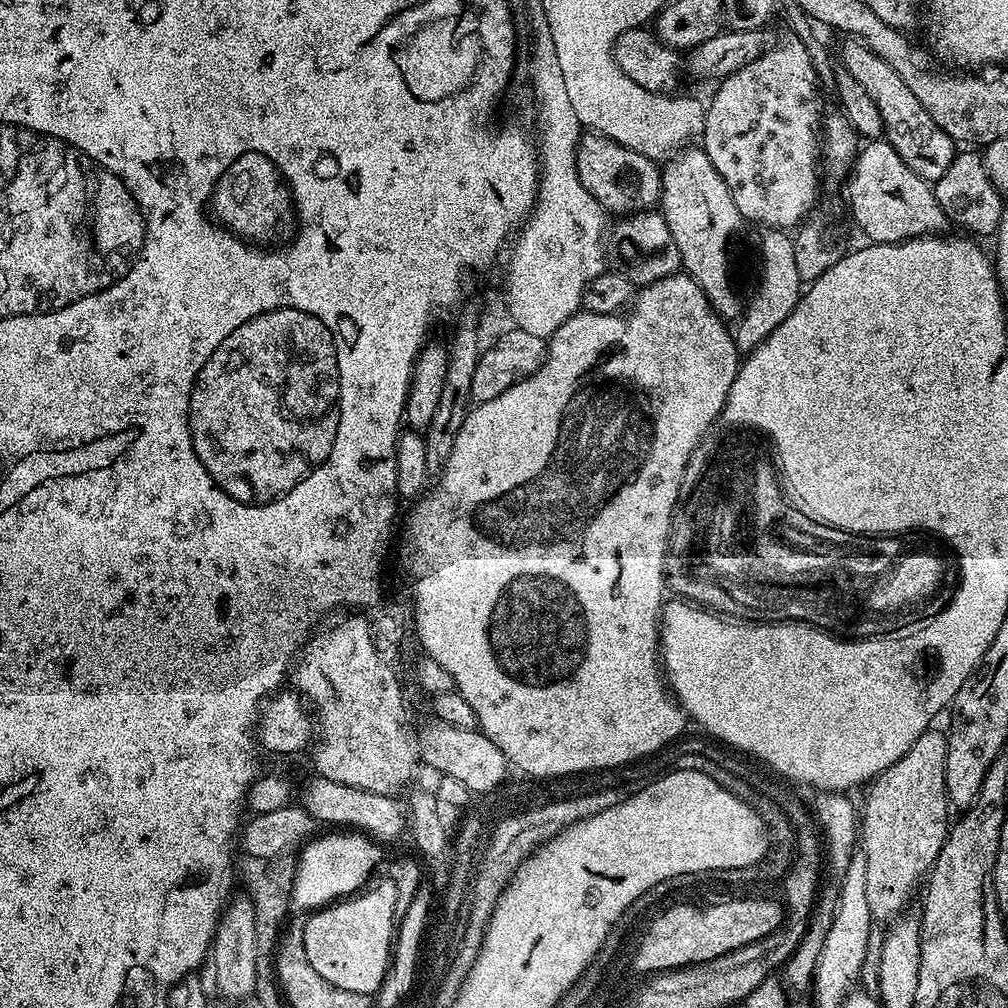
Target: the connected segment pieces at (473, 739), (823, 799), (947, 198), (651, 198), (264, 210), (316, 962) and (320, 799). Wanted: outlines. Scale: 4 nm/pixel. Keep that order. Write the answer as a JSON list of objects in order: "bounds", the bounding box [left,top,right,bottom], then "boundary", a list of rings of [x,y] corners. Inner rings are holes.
[{"bounds":[418,721,510,794],"boundary":[[[440,721],[432,722],[418,734],[421,763],[430,766],[445,777],[456,779],[466,785],[474,794],[488,794],[495,791],[504,780],[510,766],[498,746],[486,738],[483,732],[472,729],[460,730]]]},{"bounds":[782,791,860,993],"boundary":[[[817,791],[816,796],[810,802],[811,816],[815,820],[822,837],[823,863],[826,865],[826,876],[832,880],[823,881],[819,889],[815,909],[808,922],[808,929],[804,931],[804,937],[800,939],[800,945],[794,950],[794,954],[784,963],[782,969],[782,983],[789,993],[806,993],[813,987],[816,967],[819,955],[822,954],[823,943],[826,942],[827,931],[830,930],[831,920],[835,914],[836,905],[839,902],[841,880],[846,874],[847,866],[850,865],[851,856],[858,851],[860,840],[860,816],[858,804],[851,800],[851,795],[839,792]]]},{"bounds":[934,150,1006,237],"boundary":[[[976,150],[957,151],[950,162],[950,170],[946,170],[946,174],[942,174],[942,178],[934,182],[934,191],[938,198],[938,206],[942,206],[949,221],[960,227],[957,229],[967,230],[969,233],[977,232],[977,234],[972,233],[977,237],[991,237],[1006,210],[1005,197],[996,189],[987,172],[987,166],[984,165],[983,155]],[[964,228],[969,228],[969,230]]]},{"bounds":[576,135,661,218],"boundary":[[[581,135],[580,145],[576,148],[576,165],[582,186],[594,194],[605,213],[612,215],[613,212],[613,217],[627,218],[637,212],[655,209],[660,203],[661,165],[605,136]]]},{"bounds":[200,148,304,256],"boundary":[[[260,148],[236,152],[236,156],[216,172],[216,180],[212,180],[212,188],[208,188],[204,204],[200,204],[200,216],[204,216],[208,228],[224,232],[228,240],[236,240],[236,244],[248,248],[248,252],[256,252],[256,248],[276,248],[276,252],[260,252],[260,256],[280,256],[280,252],[288,252],[288,248],[300,240],[300,232],[304,232],[300,196],[296,196],[296,188],[292,188],[284,164],[280,164],[276,156],[268,156],[268,152],[260,152]]]},{"bounds":[302,880,398,996],"boundary":[[[381,880],[381,884],[374,885],[372,889],[369,887],[351,898],[313,911],[305,919],[309,920],[302,924],[310,966],[314,966],[326,982],[354,994],[372,996],[379,990],[393,950],[394,925],[398,920],[396,890],[391,880]]]},{"bounds":[301,775,405,842],"boundary":[[[313,775],[304,784],[301,805],[313,819],[324,824],[336,824],[340,830],[355,830],[377,842],[396,840],[405,834],[404,808],[395,795],[374,794],[370,790],[358,790],[358,786],[342,786],[342,782],[330,782],[330,778]]]}]

